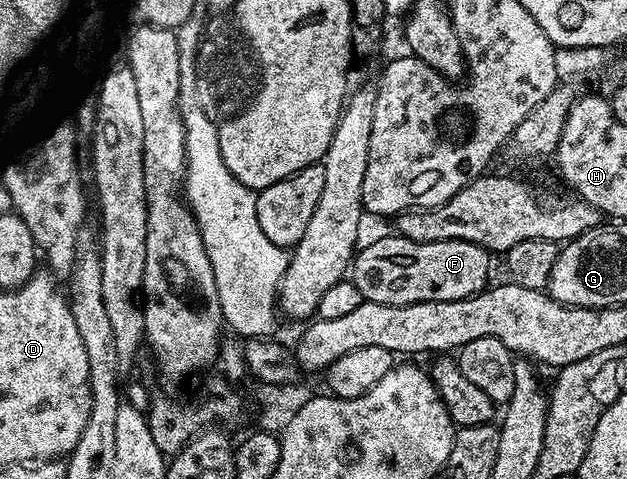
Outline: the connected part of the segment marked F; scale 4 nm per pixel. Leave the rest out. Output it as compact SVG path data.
M401 234L384 236L364 245L353 257L350 280L365 301L394 307L412 303L466 299L490 282L491 253L470 241L412 241Z

